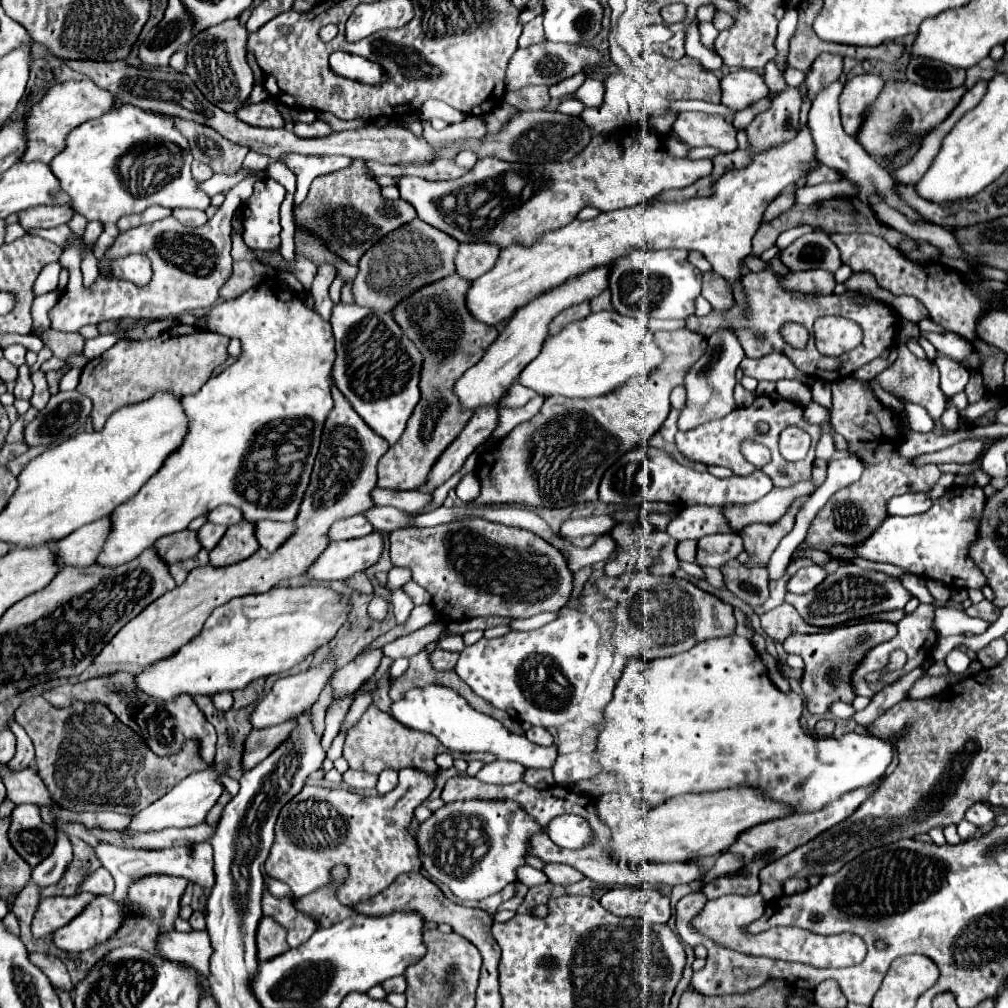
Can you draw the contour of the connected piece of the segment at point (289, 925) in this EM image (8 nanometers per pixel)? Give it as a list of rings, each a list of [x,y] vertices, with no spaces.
[[[265,890],[263,906],[265,906],[265,910],[263,910],[265,916],[271,916],[283,928],[287,928],[287,942],[291,948],[297,948],[303,942],[307,942],[309,936],[317,930],[315,922],[311,922],[311,918],[307,918],[307,914],[295,910],[291,900],[279,900]]]

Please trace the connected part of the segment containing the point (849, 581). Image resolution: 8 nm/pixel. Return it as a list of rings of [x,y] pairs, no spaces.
[[[843,566],[837,572],[829,574],[815,590],[811,590],[807,594],[799,596],[799,594],[787,592],[785,602],[795,606],[795,610],[801,614],[801,618],[807,624],[829,628],[829,626],[839,626],[839,624],[845,624],[847,620],[863,618],[863,616],[869,616],[875,612],[905,608],[909,598],[911,598],[911,594],[907,594],[907,590],[903,590],[903,586],[899,586],[897,578],[891,578],[891,576],[887,576],[883,572],[875,572],[875,570],[863,570],[859,566]]]

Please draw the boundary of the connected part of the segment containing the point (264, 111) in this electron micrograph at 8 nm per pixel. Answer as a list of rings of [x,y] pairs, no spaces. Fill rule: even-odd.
[[[261,102],[261,104],[241,108],[237,110],[236,116],[251,126],[261,126],[261,128],[281,128],[283,126],[283,118],[277,112],[273,102]]]

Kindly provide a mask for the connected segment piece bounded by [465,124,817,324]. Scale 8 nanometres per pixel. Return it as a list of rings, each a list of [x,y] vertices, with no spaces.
[[[808,125],[797,134],[795,140],[785,142],[775,148],[767,148],[763,152],[757,152],[751,162],[745,168],[727,168],[711,186],[709,196],[693,196],[683,202],[653,202],[653,204],[639,204],[635,208],[621,208],[613,212],[601,212],[595,220],[579,220],[575,218],[569,226],[563,226],[559,230],[553,230],[545,234],[535,246],[509,246],[507,250],[501,250],[495,266],[483,274],[481,278],[473,280],[467,294],[465,294],[465,306],[469,314],[485,324],[497,324],[503,318],[509,318],[517,308],[527,304],[537,294],[545,292],[547,288],[555,288],[569,278],[575,278],[579,274],[585,274],[587,270],[593,270],[597,266],[607,266],[615,256],[625,254],[629,248],[647,248],[647,250],[659,250],[659,248],[677,248],[685,250],[699,250],[713,266],[715,272],[719,272],[723,278],[737,284],[737,278],[741,278],[739,262],[751,254],[751,240],[755,232],[761,226],[765,208],[779,196],[779,192],[795,184],[799,176],[807,174],[811,168],[815,168],[815,149]]]

